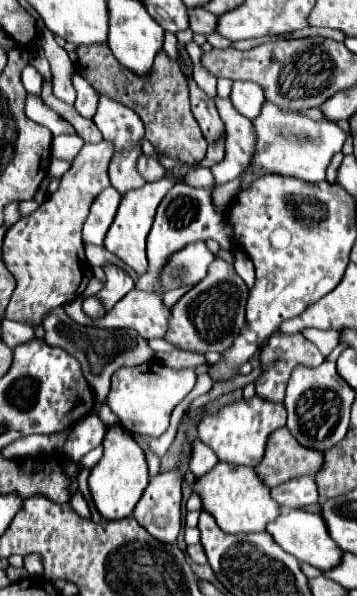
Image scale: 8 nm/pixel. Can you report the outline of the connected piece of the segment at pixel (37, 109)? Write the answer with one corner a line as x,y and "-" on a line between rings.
34,94
26,96
26,118
30,118
36,124
40,122
44,128
48,128
52,132
52,136
74,134
72,124
62,122
60,116
40,100
40,96
34,96

